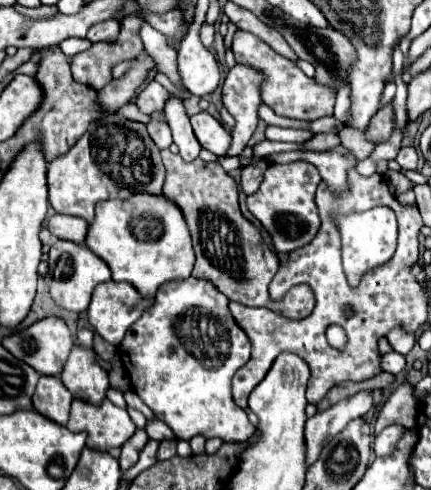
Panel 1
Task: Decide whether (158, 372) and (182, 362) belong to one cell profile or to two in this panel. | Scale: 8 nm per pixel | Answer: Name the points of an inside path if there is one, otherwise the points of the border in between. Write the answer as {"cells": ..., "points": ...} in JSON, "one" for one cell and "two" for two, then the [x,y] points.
{"cells":"one","points":[[170,368]]}

